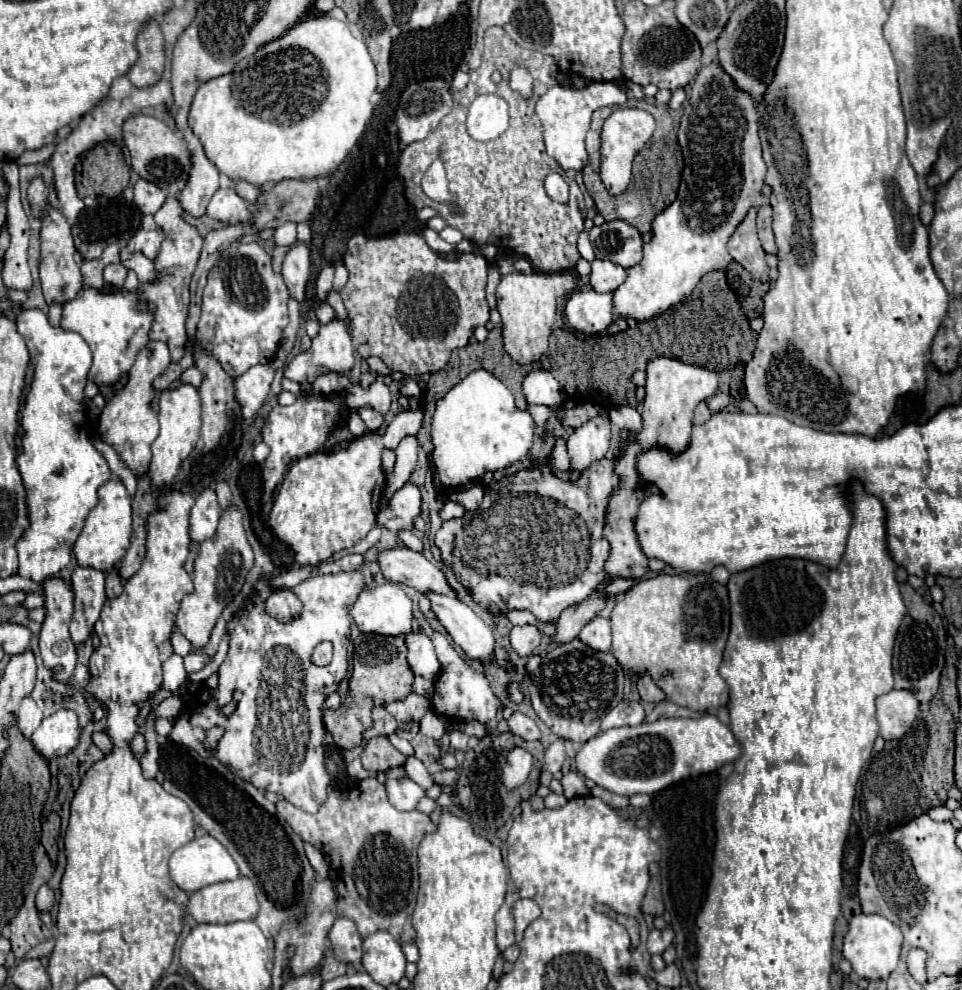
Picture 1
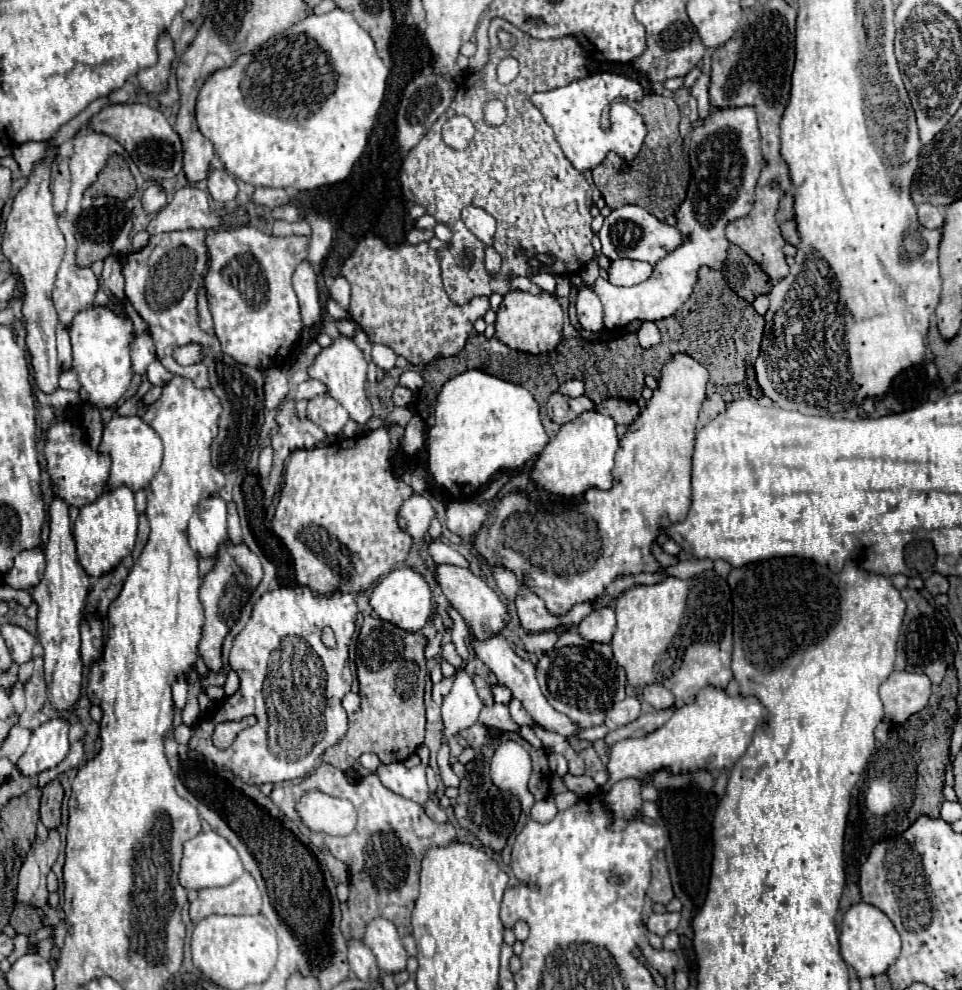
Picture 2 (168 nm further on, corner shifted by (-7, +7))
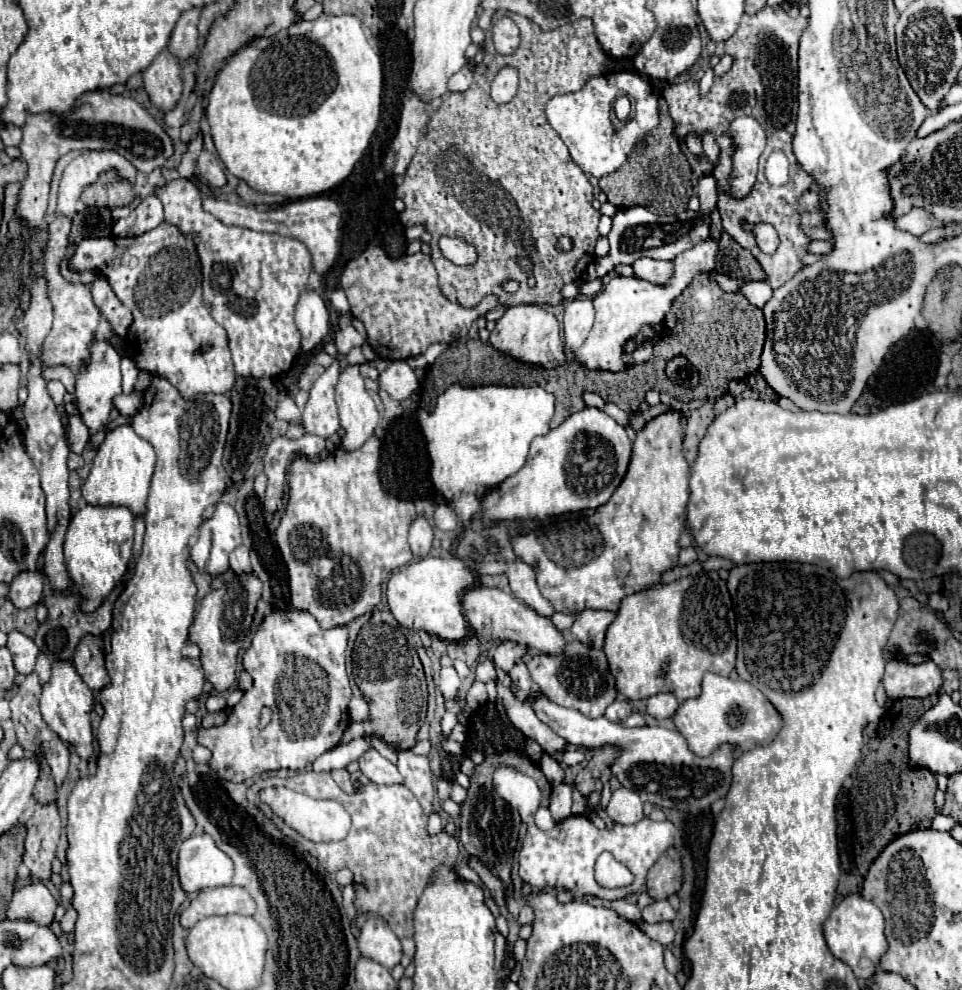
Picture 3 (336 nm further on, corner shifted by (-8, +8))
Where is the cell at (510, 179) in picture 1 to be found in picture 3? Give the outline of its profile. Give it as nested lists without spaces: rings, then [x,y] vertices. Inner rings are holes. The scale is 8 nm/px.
[[[497,12],[493,14],[493,22],[499,16],[509,16],[521,30],[521,44],[519,48],[503,56],[495,50],[491,40],[491,26],[485,30],[483,42],[483,62],[473,68],[473,84],[467,92],[451,92],[441,108],[431,116],[427,126],[427,134],[419,140],[415,160],[409,164],[403,176],[403,202],[405,210],[399,212],[399,220],[403,226],[421,224],[431,236],[431,258],[439,272],[439,288],[443,296],[451,302],[457,302],[465,308],[477,306],[483,296],[497,294],[503,306],[517,306],[517,304],[551,304],[557,306],[563,302],[561,288],[579,280],[587,266],[595,260],[595,242],[599,238],[597,224],[601,214],[591,206],[593,202],[593,186],[587,180],[585,172],[573,162],[567,146],[559,138],[559,134],[551,128],[545,118],[545,104],[557,96],[575,92],[585,86],[587,80],[607,72],[607,54],[599,46],[595,38],[595,28],[589,18],[575,20],[567,26],[541,32],[535,22],[525,16],[513,12]],[[511,64],[519,70],[519,92],[509,104],[495,104],[489,96],[489,86],[495,74],[505,66]],[[441,236],[455,236],[469,242],[477,250],[477,262],[469,266],[457,266],[449,262],[439,246],[437,240]],[[561,236],[573,238],[573,248],[569,252],[561,252],[557,248],[557,240]],[[517,256],[527,256],[533,260],[533,278],[537,286],[531,290],[527,286],[527,272],[515,260]],[[509,280],[519,282],[519,290],[507,294],[503,284]]]

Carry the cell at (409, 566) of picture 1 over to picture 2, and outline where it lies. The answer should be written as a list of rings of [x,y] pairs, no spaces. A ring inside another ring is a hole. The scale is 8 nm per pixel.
[[[436,565],[434,567],[434,579],[438,581],[442,593],[448,597],[448,601],[458,609],[458,613],[464,617],[468,629],[474,633],[476,639],[488,639],[490,635],[498,633],[506,621],[508,621],[508,609],[506,605],[500,601],[500,597],[486,585],[484,579],[476,577],[470,569],[464,567],[456,567],[456,565]]]

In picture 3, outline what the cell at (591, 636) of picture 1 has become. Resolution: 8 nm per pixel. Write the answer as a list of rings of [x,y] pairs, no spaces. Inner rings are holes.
[[[583,610],[581,614],[577,614],[573,626],[571,626],[571,634],[591,646],[591,648],[603,648],[603,640],[605,640],[605,630],[609,628],[609,624],[615,620],[613,612],[607,610]]]

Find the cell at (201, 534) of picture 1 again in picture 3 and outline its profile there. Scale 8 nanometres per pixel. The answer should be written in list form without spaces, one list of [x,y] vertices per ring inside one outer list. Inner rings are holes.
[[[219,502],[211,518],[199,528],[199,540],[191,548],[191,560],[203,574],[219,576],[229,570],[229,554],[241,544],[239,516],[233,506]]]

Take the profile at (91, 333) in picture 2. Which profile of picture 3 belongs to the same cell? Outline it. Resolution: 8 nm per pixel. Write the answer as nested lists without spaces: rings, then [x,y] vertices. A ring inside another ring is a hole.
[[[95,340],[93,348],[91,348],[91,360],[89,366],[77,374],[77,386],[75,386],[75,394],[67,394],[65,400],[71,400],[77,404],[85,426],[89,428],[89,434],[97,434],[99,430],[105,428],[107,420],[109,420],[109,412],[111,412],[111,400],[113,396],[121,394],[121,370],[119,370],[119,354],[117,350],[109,344],[109,342],[99,342]]]

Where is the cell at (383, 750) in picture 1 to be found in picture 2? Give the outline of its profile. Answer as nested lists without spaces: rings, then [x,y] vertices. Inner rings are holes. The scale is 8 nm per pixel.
[[[366,617],[358,635],[356,667],[360,679],[360,709],[348,715],[348,731],[336,747],[326,749],[322,759],[346,771],[362,753],[376,753],[382,763],[406,761],[424,743],[424,679],[426,661],[424,645],[428,641],[420,633],[406,633],[404,629]]]

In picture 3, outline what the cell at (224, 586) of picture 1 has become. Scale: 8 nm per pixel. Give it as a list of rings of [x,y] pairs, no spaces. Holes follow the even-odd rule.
[[[243,574],[243,576],[237,576],[231,584],[225,584],[223,588],[207,594],[199,604],[195,622],[191,624],[191,630],[189,630],[189,638],[199,646],[201,650],[199,660],[203,666],[205,680],[211,682],[213,690],[217,692],[229,690],[235,682],[237,654],[243,646],[245,636],[251,630],[251,622],[253,622],[259,598],[261,598],[261,580],[255,574]]]

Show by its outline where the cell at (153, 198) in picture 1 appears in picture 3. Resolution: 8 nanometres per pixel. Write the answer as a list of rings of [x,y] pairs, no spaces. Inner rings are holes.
[[[147,196],[141,200],[141,204],[131,210],[129,216],[119,218],[113,226],[113,234],[119,238],[125,236],[139,236],[145,234],[149,230],[153,230],[155,226],[159,226],[163,222],[163,206],[159,202],[157,196]]]

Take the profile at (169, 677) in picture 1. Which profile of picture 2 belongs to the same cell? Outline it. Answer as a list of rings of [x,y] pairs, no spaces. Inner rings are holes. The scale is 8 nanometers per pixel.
[[[176,679],[174,681],[174,685],[172,685],[172,695],[174,695],[174,703],[176,703],[176,707],[184,707],[184,703],[186,703],[186,693],[188,693],[188,689],[186,689],[186,679]]]

